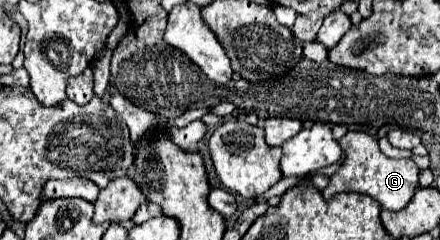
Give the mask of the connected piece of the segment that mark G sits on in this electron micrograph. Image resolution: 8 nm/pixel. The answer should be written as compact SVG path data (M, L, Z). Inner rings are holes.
M349 131L345 137L341 137L339 145L347 153L347 157L331 177L329 185L321 191L325 199L331 199L335 193L341 193L341 191L357 191L377 199L383 209L391 209L391 211L403 209L413 199L413 193L419 187L419 169L411 159L385 157L379 151L377 137L361 131Z

